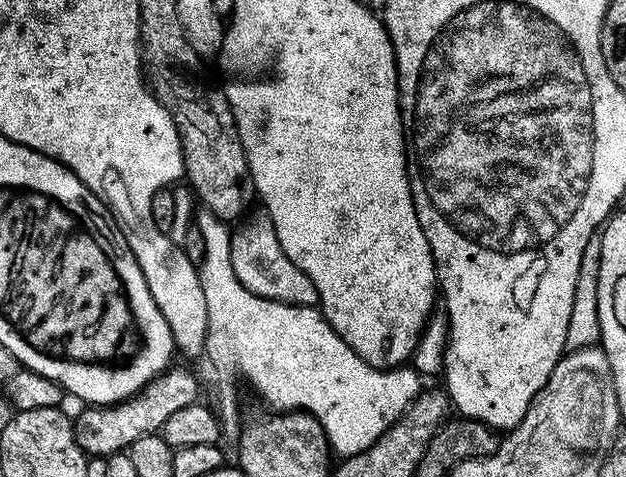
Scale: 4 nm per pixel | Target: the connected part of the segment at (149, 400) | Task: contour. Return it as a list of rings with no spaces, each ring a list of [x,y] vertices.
[[[171,366],[129,400],[123,400],[120,404],[83,407],[83,412],[74,420],[74,433],[83,452],[90,456],[109,458],[129,449],[130,444],[136,442],[136,438],[149,432],[158,432],[164,422],[168,422],[168,414],[183,406],[197,404],[199,400],[197,378],[186,368]]]

